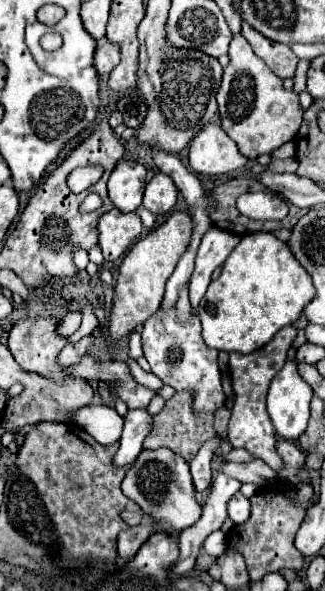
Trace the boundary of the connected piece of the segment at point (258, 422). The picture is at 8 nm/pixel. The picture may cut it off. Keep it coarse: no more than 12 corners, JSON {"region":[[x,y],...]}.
{"region":[[292,325],[262,349],[230,353],[236,393],[228,441],[284,469],[266,393],[296,339]]}

